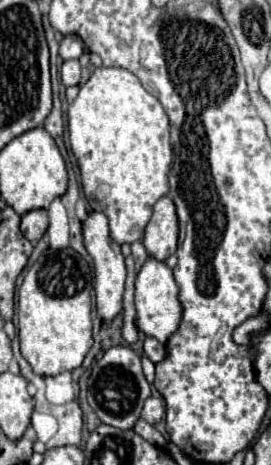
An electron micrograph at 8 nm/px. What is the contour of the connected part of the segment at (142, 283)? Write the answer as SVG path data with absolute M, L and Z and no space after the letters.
M153 256L147 258L147 262L143 264L143 268L137 274L135 308L137 308L137 326L145 336L153 336L161 344L165 344L169 340L169 336L177 332L181 314L183 314L183 306L179 302L179 286L173 278L173 270L165 262L161 262Z

